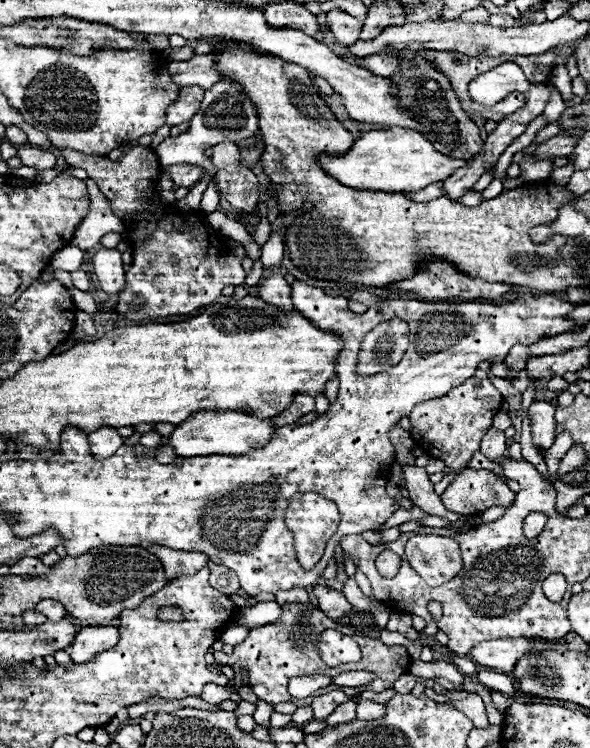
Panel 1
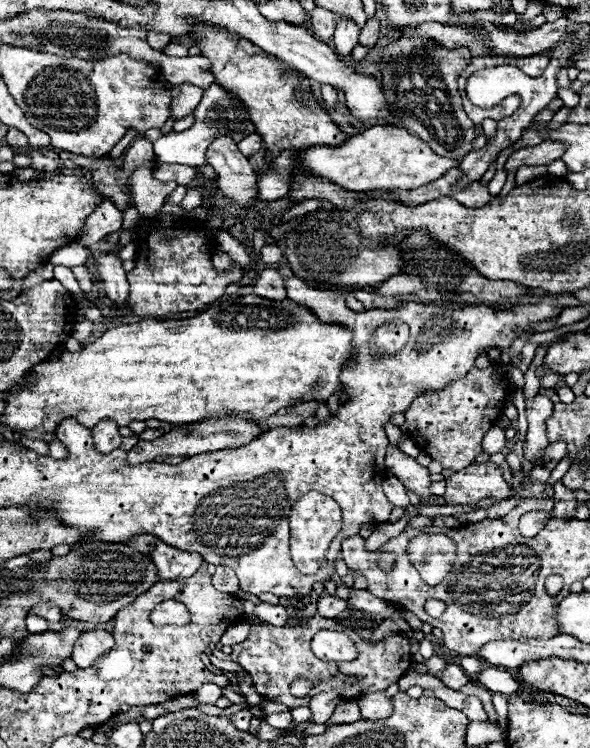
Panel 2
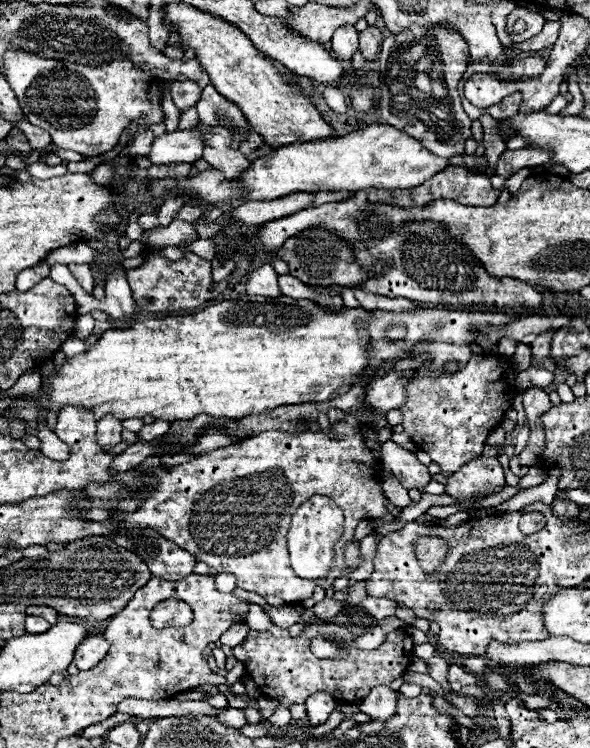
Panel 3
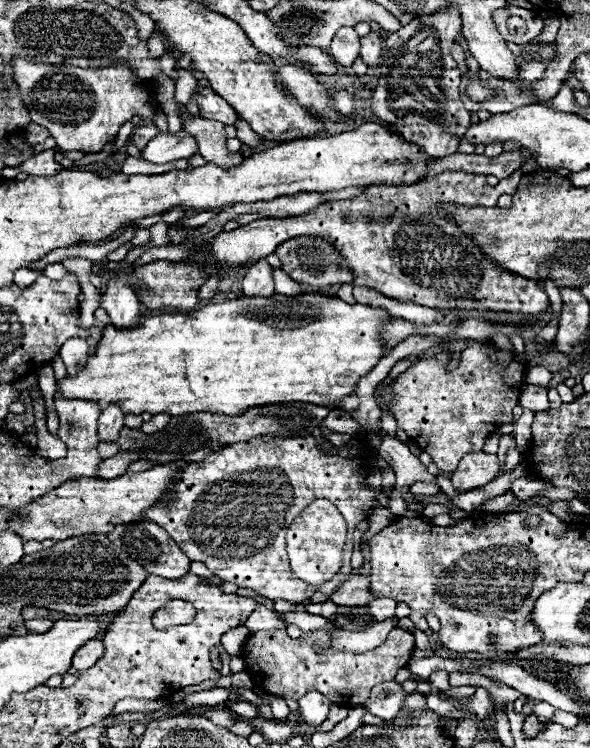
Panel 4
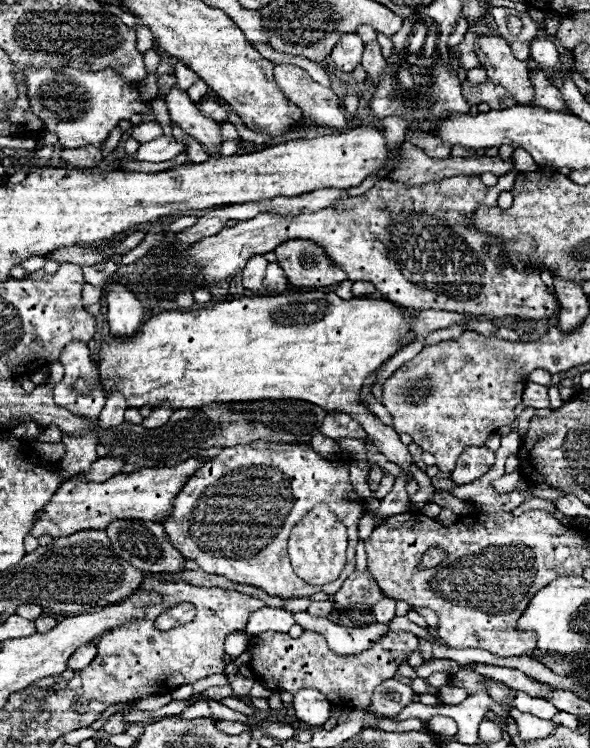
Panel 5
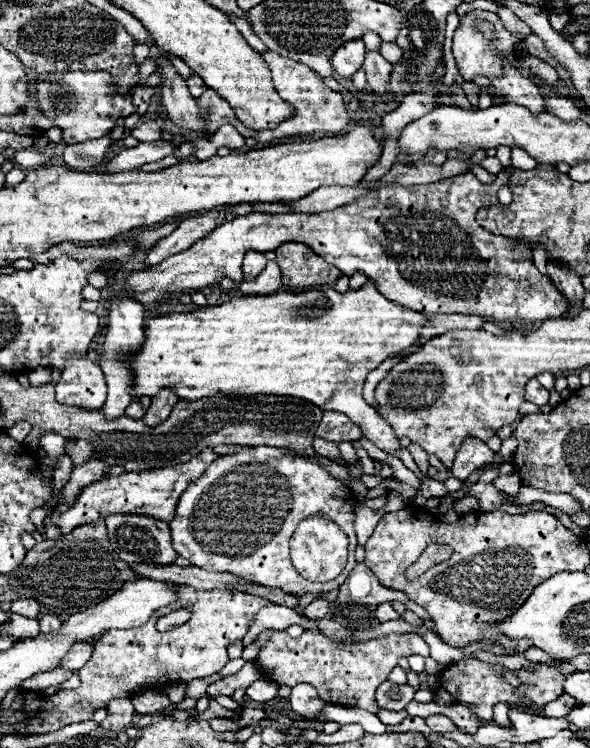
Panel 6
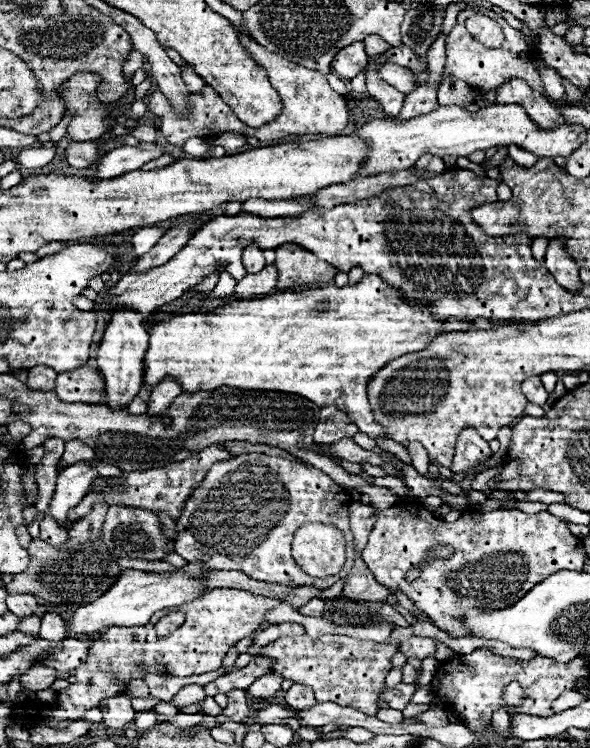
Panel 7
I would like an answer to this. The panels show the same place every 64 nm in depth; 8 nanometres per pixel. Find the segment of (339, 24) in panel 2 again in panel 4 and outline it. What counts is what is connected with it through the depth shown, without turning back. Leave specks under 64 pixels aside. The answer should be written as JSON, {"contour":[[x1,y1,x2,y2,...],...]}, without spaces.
{"contour":[[340,28,330,44,330,56,342,66,350,68,360,56,360,36,354,28]]}

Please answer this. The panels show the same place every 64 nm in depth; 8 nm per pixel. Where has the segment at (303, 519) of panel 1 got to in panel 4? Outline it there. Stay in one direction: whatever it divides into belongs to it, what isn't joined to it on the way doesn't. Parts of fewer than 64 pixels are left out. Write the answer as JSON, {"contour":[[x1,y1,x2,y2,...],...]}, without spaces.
{"contour":[[324,498,314,500,308,504,290,524,286,532,286,544,288,544,288,556,290,556,290,566,294,574,308,582,308,584,324,584,332,580,332,576,340,570,342,566,342,546,344,546,344,536,346,536,346,522,338,508]]}

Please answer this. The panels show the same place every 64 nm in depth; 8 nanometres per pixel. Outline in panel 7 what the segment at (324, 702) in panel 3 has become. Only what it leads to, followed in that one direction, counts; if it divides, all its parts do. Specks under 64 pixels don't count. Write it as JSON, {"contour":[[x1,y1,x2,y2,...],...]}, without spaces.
{"contour":[[292,684,292,688,284,694,284,698,294,710,308,710,308,708,316,706,314,690,304,684]]}

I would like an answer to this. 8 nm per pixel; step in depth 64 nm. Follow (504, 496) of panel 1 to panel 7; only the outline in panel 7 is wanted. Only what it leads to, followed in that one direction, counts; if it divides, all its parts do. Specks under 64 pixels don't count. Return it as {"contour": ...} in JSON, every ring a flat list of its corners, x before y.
{"contour":[[464,428,462,434,458,436,454,462,450,470,454,474,464,474,476,464,486,462,490,456,492,456,492,450,488,448,488,442,482,440,474,428]]}

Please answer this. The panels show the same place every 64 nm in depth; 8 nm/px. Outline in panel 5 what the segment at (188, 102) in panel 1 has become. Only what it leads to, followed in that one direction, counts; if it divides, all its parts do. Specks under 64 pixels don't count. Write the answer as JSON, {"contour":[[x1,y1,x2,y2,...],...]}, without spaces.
{"contour":[[174,64,174,76,176,76,176,82,178,82,178,88,182,90,182,92,186,92,194,82,198,82,200,78,190,70,190,68,186,68,184,64]]}

